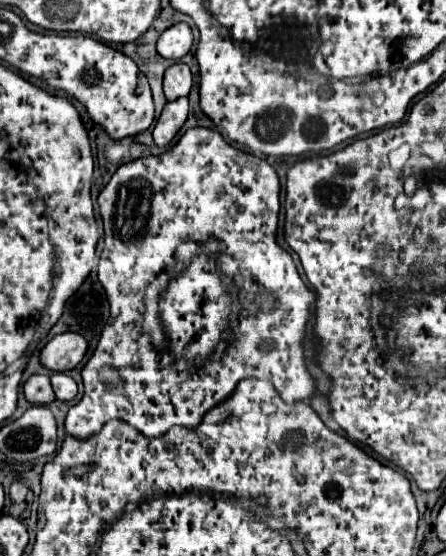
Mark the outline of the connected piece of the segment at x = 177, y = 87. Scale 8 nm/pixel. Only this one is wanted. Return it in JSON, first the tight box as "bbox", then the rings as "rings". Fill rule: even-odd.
{"bbox":[163,62,193,100],"rings":[[[177,62],[173,66],[167,68],[165,72],[165,80],[163,80],[163,90],[167,100],[177,100],[181,96],[189,96],[193,86],[193,76],[187,64]]]}

